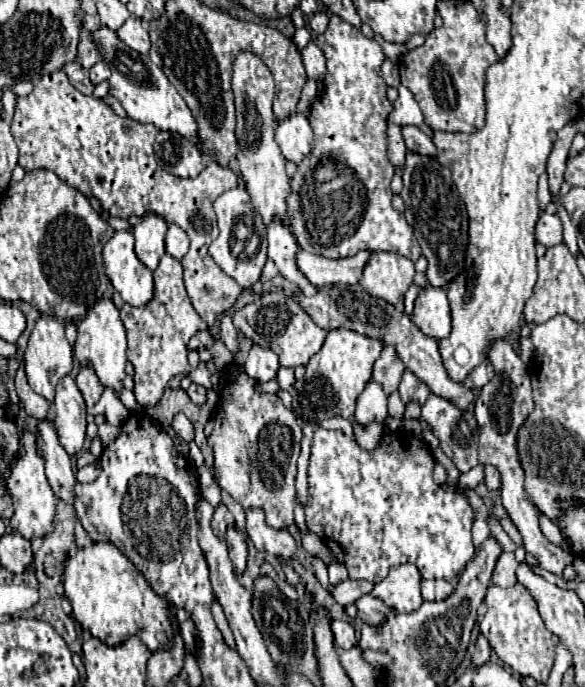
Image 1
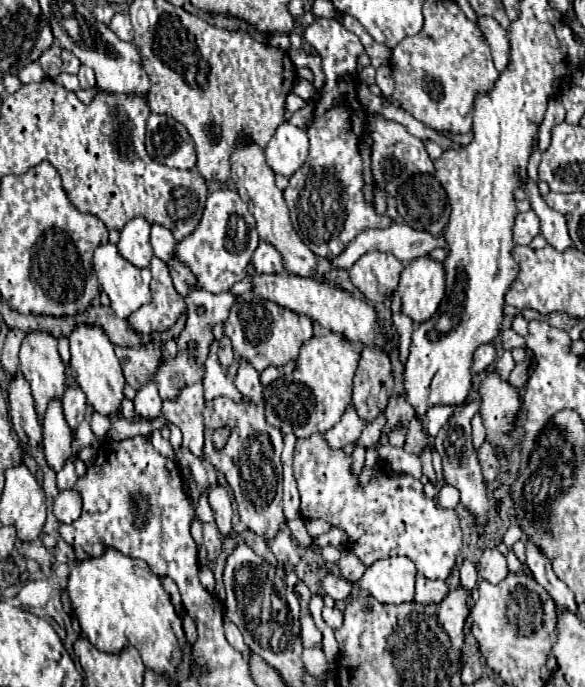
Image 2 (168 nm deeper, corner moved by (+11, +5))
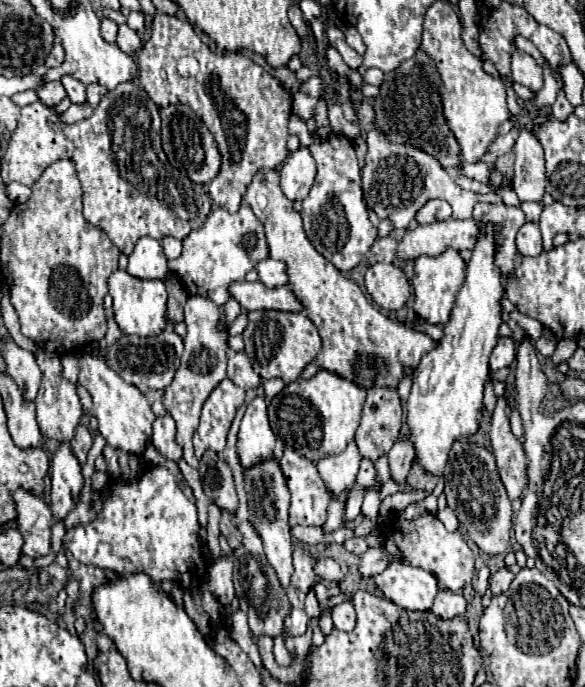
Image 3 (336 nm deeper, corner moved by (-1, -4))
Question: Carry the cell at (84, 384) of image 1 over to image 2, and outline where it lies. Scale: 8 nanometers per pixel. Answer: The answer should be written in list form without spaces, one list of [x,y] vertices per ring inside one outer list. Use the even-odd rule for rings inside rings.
[[[68,387],[62,399],[62,407],[64,407],[64,419],[68,423],[68,427],[74,431],[86,413],[86,395],[80,391],[80,387]]]

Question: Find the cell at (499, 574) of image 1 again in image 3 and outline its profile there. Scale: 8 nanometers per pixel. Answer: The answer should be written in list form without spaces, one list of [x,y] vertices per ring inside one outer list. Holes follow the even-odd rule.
[[[500,568],[498,572],[494,572],[490,576],[490,590],[492,590],[492,594],[506,592],[510,588],[512,580],[514,580],[514,574],[508,568]]]

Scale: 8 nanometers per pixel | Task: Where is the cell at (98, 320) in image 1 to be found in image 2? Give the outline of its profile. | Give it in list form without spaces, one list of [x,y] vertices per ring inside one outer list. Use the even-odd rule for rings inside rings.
[[[78,325],[70,333],[70,367],[72,377],[76,379],[78,387],[86,395],[86,403],[100,415],[110,417],[120,409],[120,403],[124,399],[124,375],[120,369],[120,361],[114,355],[114,347],[106,333],[96,325]]]

